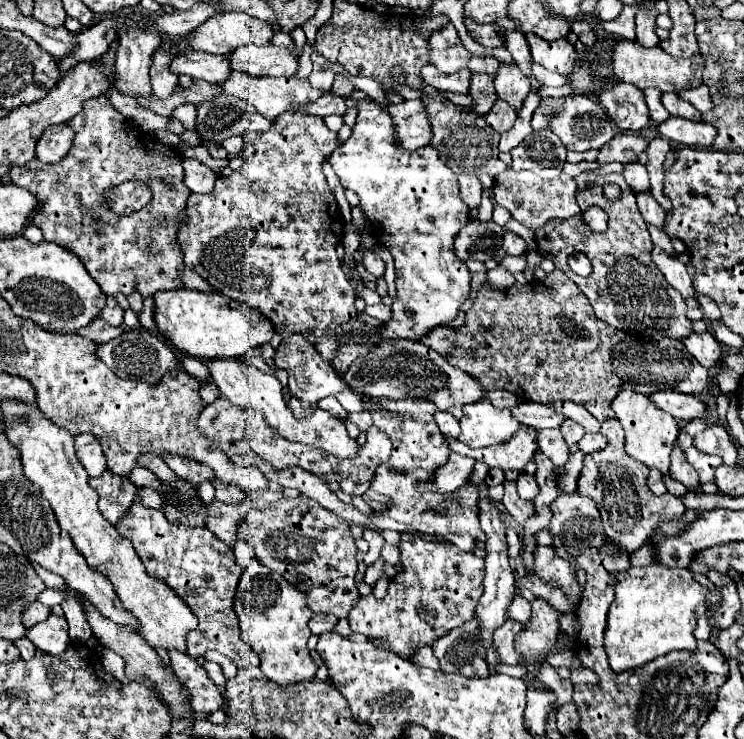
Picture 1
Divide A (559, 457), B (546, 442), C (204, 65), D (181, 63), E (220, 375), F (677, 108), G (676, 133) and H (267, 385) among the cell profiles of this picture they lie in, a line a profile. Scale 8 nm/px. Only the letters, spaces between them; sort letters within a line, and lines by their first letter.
A B
C D
E H
F
G

